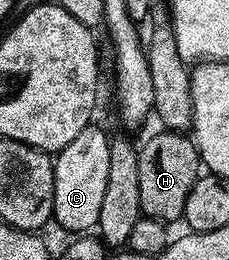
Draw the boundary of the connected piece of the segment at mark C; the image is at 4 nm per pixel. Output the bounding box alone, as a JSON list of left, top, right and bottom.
[53,125,111,233]

